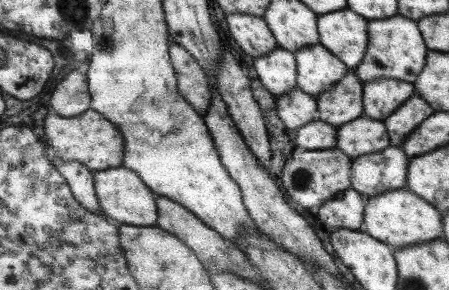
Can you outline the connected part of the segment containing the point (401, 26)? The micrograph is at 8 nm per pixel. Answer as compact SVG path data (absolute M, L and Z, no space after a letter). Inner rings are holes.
M392 16L382 20L369 21L369 46L365 58L353 68L362 84L377 78L394 78L416 82L428 62L429 47L425 44L420 26L404 16Z

